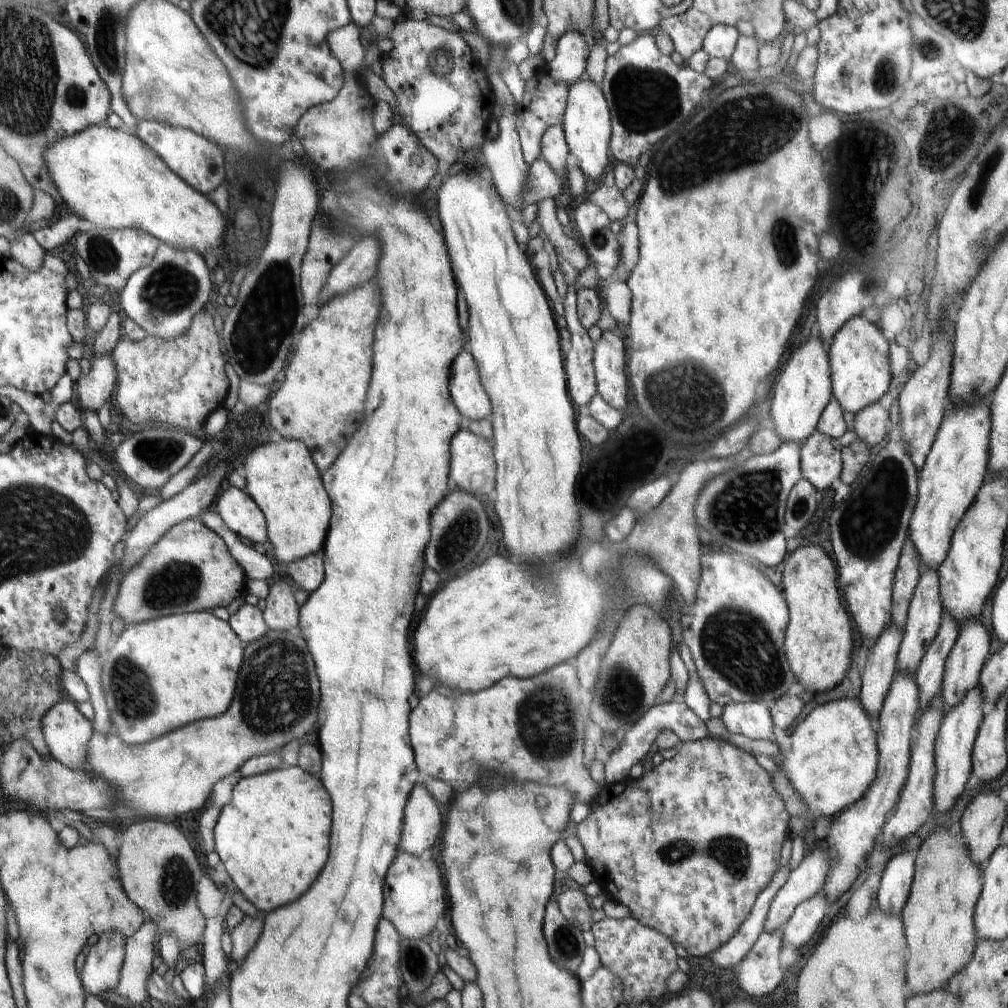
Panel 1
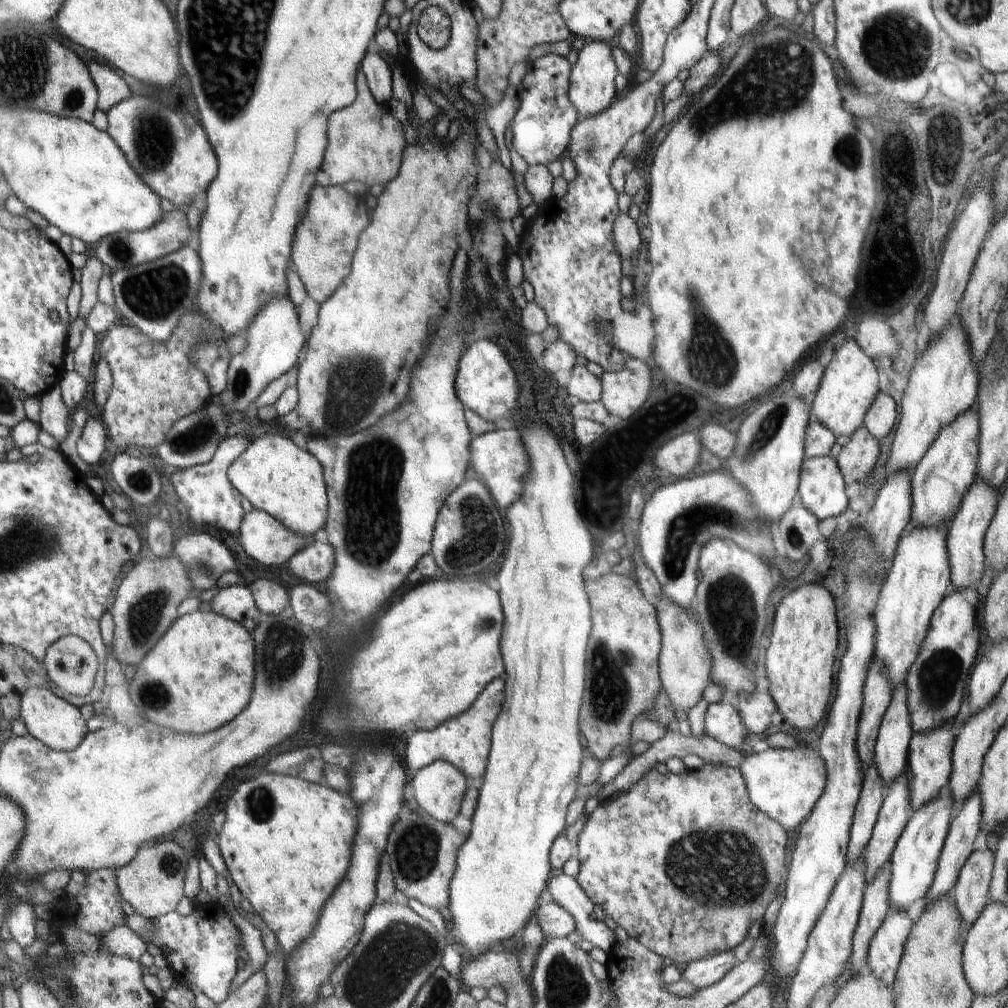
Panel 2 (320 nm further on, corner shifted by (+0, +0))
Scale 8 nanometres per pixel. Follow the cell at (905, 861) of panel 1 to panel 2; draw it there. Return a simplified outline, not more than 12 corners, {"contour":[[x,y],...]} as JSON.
{"contour":[[891,908],[874,934],[867,967],[895,983],[913,924],[908,910]]}

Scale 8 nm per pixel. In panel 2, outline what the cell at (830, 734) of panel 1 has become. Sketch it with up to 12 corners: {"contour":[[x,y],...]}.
{"contour":[[816,745],[769,747],[739,770],[752,803],[796,828],[824,792]]}

